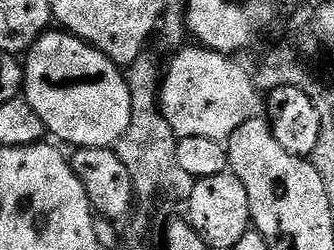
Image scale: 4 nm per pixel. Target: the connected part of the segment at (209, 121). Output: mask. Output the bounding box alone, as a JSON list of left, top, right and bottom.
[159,45,264,141]

